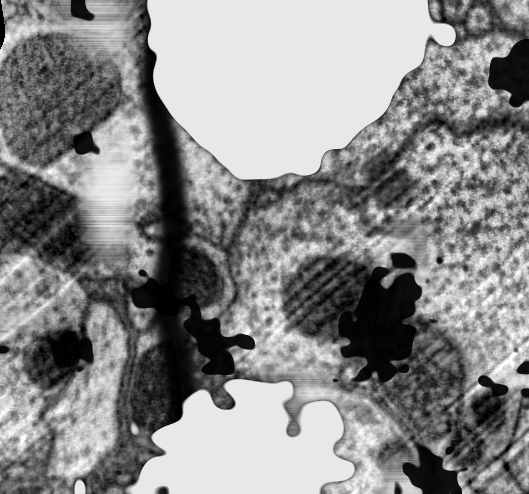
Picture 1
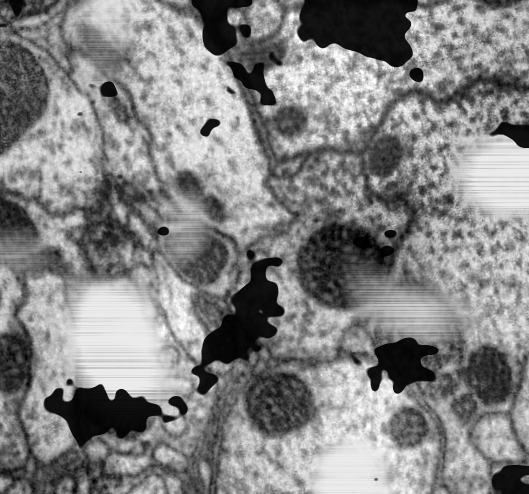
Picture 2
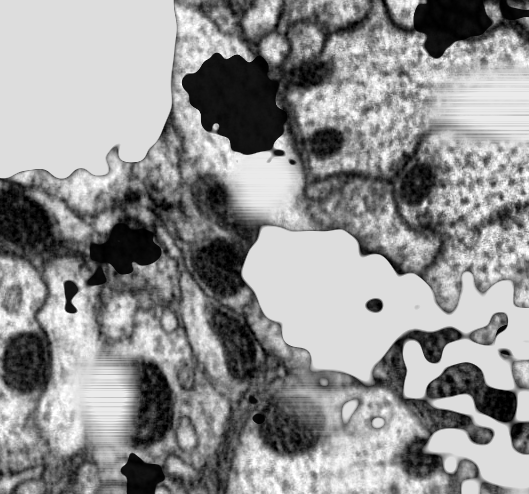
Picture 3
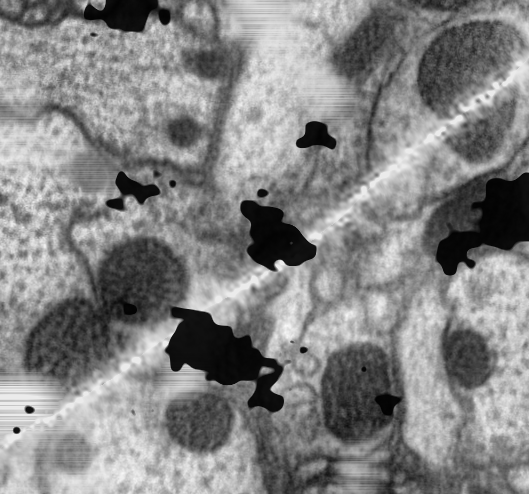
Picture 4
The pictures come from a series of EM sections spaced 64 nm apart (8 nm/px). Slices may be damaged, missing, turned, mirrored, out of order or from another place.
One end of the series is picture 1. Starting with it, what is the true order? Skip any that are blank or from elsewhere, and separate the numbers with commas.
1, 4, 2, 3

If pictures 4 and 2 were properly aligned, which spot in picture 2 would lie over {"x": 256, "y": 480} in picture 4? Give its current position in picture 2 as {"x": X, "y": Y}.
{"x": 225, "y": 467}

